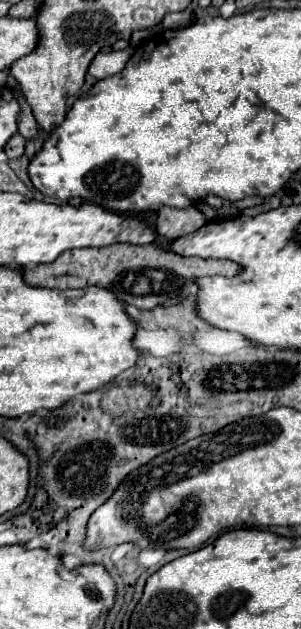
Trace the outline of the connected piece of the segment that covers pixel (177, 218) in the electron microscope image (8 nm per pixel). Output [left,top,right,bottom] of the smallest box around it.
[156,207,206,241]

